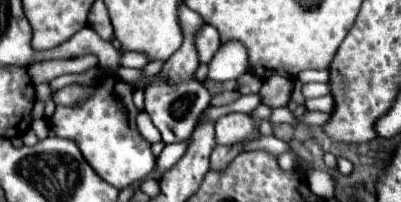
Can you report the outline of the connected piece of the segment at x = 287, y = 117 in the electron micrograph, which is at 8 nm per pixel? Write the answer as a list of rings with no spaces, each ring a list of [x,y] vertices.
[[[282,106],[282,108],[278,108],[278,110],[272,110],[272,116],[270,116],[270,122],[272,124],[282,124],[282,122],[286,122],[286,124],[290,124],[290,126],[298,126],[298,120],[292,116],[292,112],[286,108],[286,106]]]

